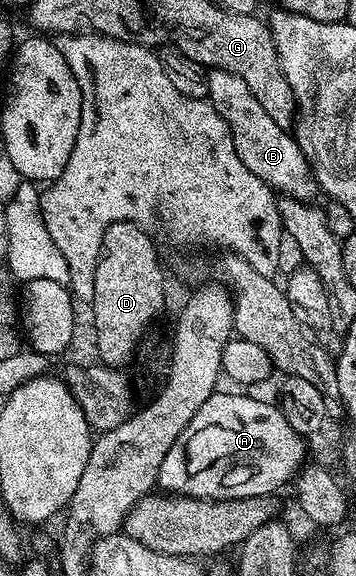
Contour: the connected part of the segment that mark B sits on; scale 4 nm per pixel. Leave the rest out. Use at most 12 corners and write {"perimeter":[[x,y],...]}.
{"perimeter":[[209,70],[207,100],[239,160],[278,195],[316,199],[296,137],[239,76]]}

